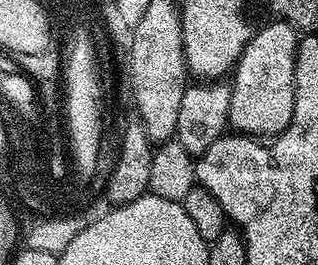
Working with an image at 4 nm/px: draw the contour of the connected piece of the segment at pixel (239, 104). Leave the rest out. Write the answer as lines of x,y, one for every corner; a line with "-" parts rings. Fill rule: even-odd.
282,21
267,23
256,30
244,47
243,55
233,68
235,80
230,80
228,124
236,132
252,137
274,137
282,133
291,123
295,104
295,54
299,48
300,36
294,27

